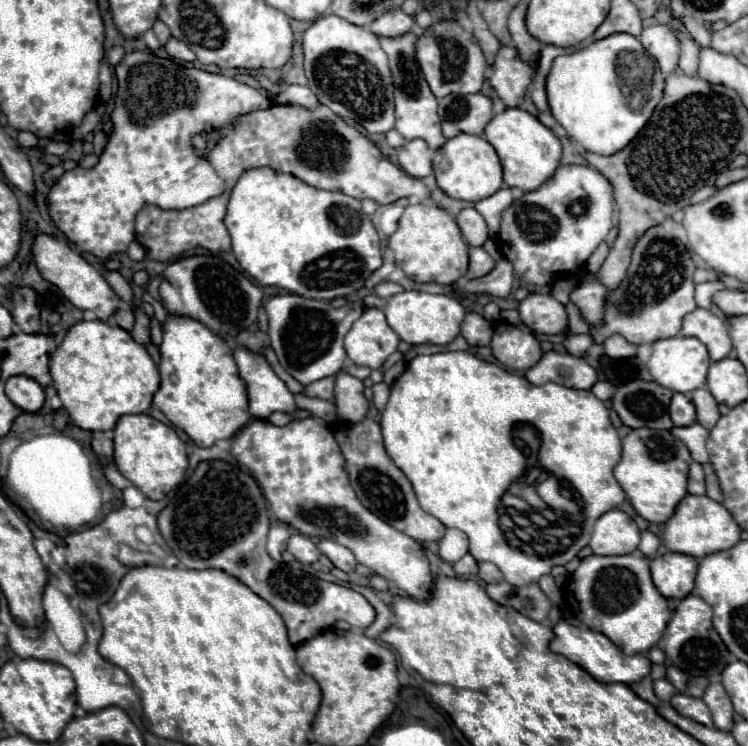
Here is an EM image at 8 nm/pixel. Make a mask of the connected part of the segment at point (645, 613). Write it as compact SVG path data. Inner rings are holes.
M640 555L582 559L564 589L564 603L584 625L604 633L626 655L652 649L670 621L668 601L652 583L648 559Z

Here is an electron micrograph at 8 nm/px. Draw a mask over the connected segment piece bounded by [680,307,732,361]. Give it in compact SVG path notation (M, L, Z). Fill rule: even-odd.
M696 309L684 317L682 331L684 337L696 337L700 339L710 353L712 361L724 359L732 351L732 339L728 335L726 325L720 317L710 313L708 309Z

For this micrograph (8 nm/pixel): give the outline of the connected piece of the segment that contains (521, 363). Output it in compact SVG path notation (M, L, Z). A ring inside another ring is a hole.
M498 321L494 325L492 337L494 357L508 369L526 371L542 359L542 349L538 339L524 327L510 325L508 321Z

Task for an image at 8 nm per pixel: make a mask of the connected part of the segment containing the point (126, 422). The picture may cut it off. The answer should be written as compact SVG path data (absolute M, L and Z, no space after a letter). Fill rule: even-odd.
M122 415L114 429L114 461L118 471L130 479L148 499L160 501L176 489L188 469L188 455L184 441L176 431L150 415Z

